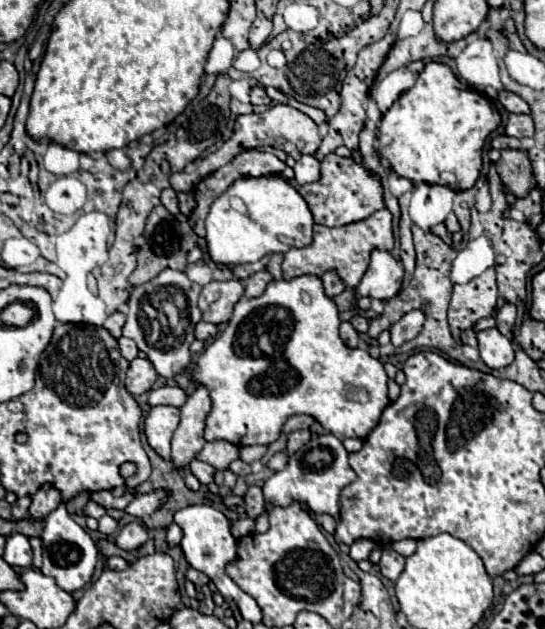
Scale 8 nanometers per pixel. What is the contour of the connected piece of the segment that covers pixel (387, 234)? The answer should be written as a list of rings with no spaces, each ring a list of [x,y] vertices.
[[[388,208],[374,212],[366,220],[352,222],[352,224],[340,226],[340,228],[328,228],[328,226],[314,224],[312,244],[306,248],[292,248],[288,254],[284,254],[284,262],[282,262],[284,280],[290,280],[290,278],[296,278],[302,274],[322,276],[326,270],[336,270],[348,288],[356,288],[368,268],[372,248],[382,248],[388,252],[394,248],[392,214]]]

